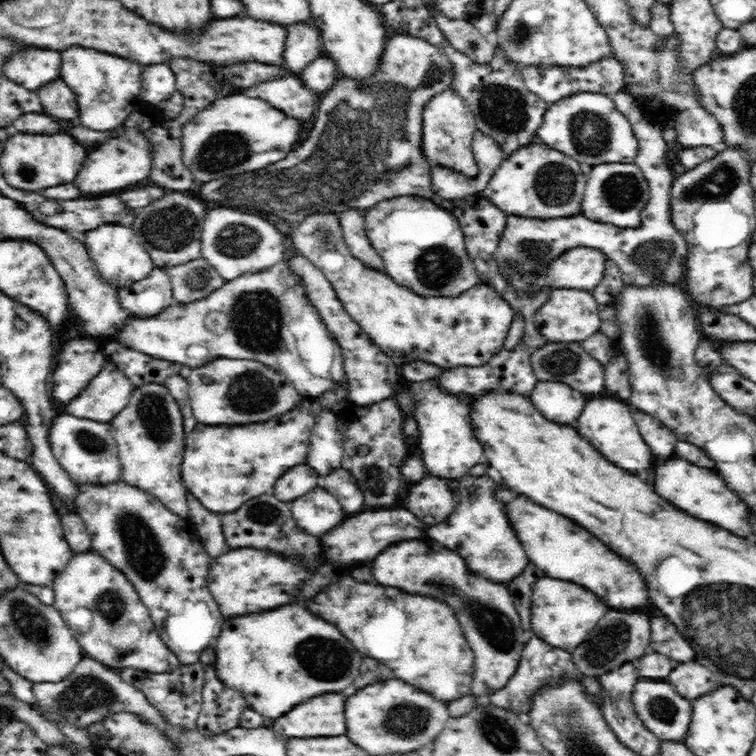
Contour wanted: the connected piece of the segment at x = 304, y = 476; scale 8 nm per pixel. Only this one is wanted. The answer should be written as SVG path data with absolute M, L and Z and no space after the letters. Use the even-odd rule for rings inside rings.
M304 464L304 466L292 468L292 472L286 472L276 482L274 494L284 502L292 502L292 500L312 492L318 486L320 486L320 474L310 465Z

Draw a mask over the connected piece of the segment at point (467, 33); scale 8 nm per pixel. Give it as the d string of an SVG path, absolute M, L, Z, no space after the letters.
M433 15L448 44L468 55L478 64L483 65L492 58L494 45L491 37L482 34L471 22L448 20L443 16Z

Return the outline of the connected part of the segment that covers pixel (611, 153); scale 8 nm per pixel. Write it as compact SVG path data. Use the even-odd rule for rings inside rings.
M577 92L548 103L536 139L549 147L572 156L586 168L598 164L633 164L640 150L640 142L631 123L615 106L609 95L599 92Z

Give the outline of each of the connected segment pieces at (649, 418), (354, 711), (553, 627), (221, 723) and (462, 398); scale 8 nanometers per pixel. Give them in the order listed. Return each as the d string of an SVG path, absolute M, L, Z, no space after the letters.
M634 408L636 422L640 426L640 432L644 440L648 440L650 448L658 456L670 456L675 447L676 435L655 416L649 415L646 411Z
M386 680L386 682L380 682L380 684L374 684L374 686L360 690L358 694L354 694L348 700L346 716L348 716L348 732L346 734L358 746L362 746L370 752L369 755L403 753L430 745L447 727L447 722L450 720L448 706L442 700L436 700L434 695L420 692L416 686L406 684L404 680Z
M544 578L537 582L533 598L532 624L534 624L534 630L546 642L560 646L564 650L570 650L570 652L580 642L584 642L586 634L600 622L600 618L604 619L608 612L608 606L604 606L588 590L580 588L576 584L560 582L560 580L552 580L552 578Z
M216 660L204 662L203 669L203 710L197 726L208 733L224 732L240 726L242 714L251 708L249 700L240 689L226 685L218 677Z
M409 384L409 390L414 388L416 394L412 394L412 398L416 396L414 404L416 404L416 412L414 412L414 419L417 422L419 430L419 447L421 450L422 459L426 460L426 466L432 474L442 476L442 478L462 478L466 474L470 474L476 466L480 466L484 462L484 454L480 444L472 438L472 430L466 422L466 402L468 396L460 394L460 396L446 396L434 388L426 388L426 384Z

